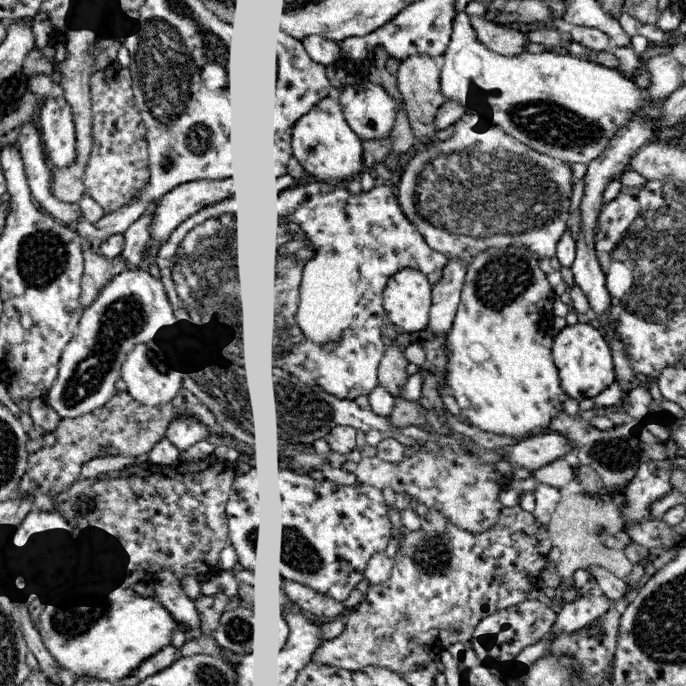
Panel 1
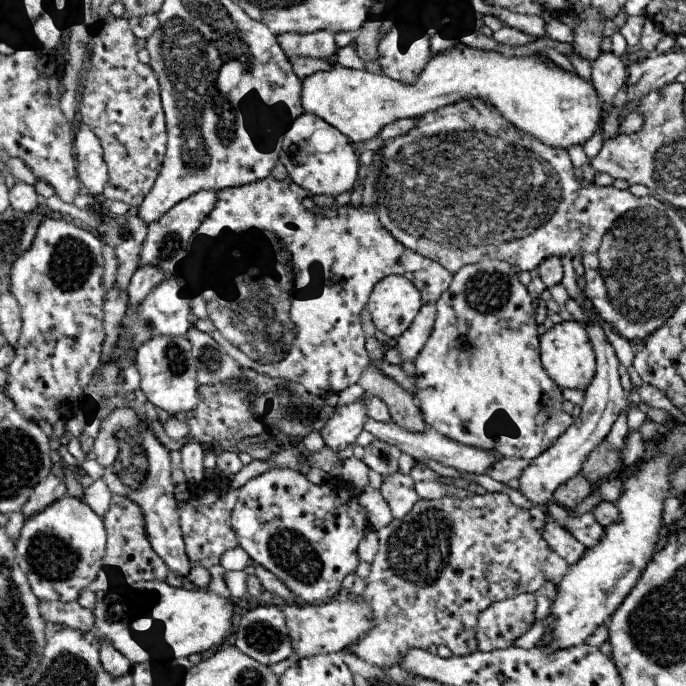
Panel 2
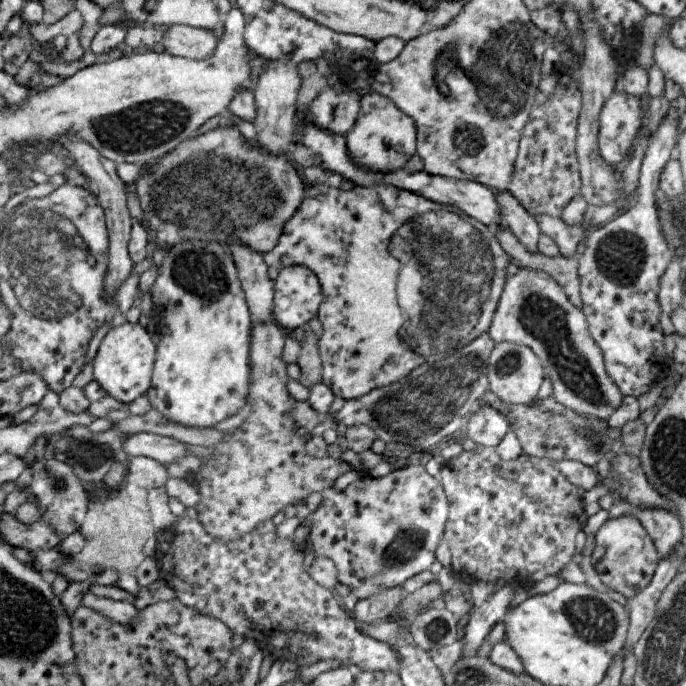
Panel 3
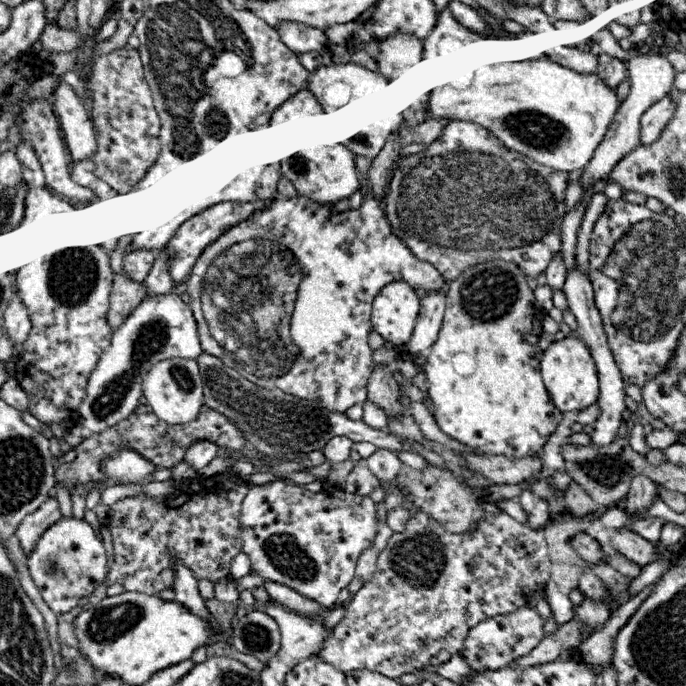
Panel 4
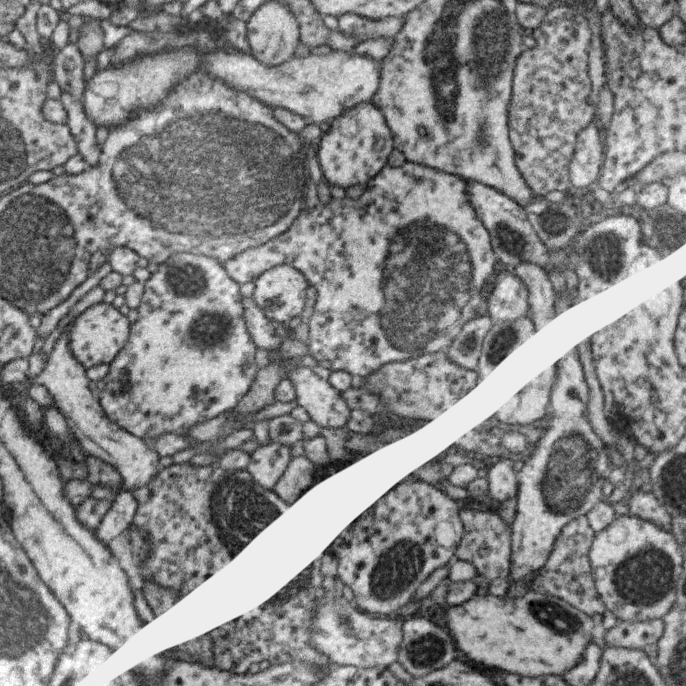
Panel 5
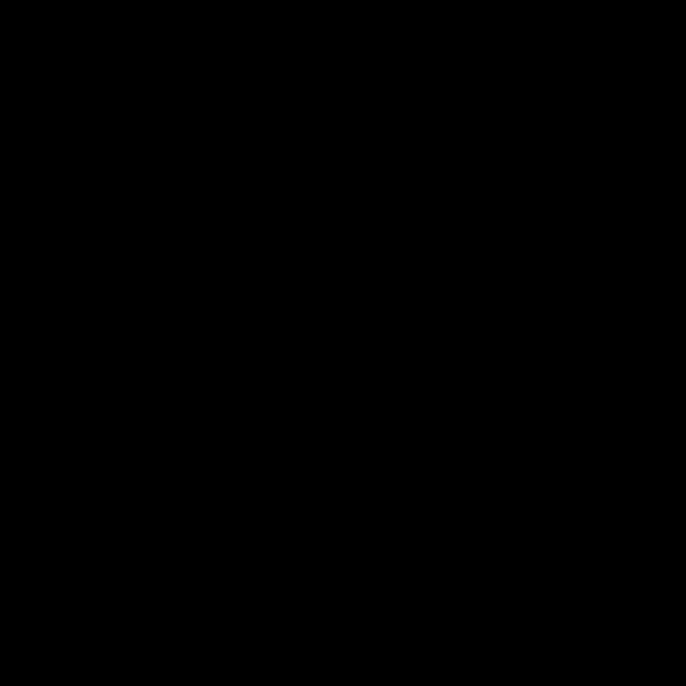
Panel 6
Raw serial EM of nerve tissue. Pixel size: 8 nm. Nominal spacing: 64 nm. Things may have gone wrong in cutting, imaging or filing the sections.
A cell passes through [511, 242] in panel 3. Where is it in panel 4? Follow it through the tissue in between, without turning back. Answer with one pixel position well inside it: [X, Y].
[126, 294]

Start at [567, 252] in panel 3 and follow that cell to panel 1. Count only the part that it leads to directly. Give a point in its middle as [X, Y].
[197, 84]

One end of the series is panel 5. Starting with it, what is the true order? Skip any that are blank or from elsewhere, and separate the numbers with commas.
5, 2, 4, 1, 3

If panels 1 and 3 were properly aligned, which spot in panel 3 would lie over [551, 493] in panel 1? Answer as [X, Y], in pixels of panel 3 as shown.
[151, 492]

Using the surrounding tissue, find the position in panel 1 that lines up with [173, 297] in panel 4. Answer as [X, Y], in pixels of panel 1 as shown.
[145, 277]

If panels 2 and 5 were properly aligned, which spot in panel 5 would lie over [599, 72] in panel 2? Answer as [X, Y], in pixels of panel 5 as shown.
[77, 60]

